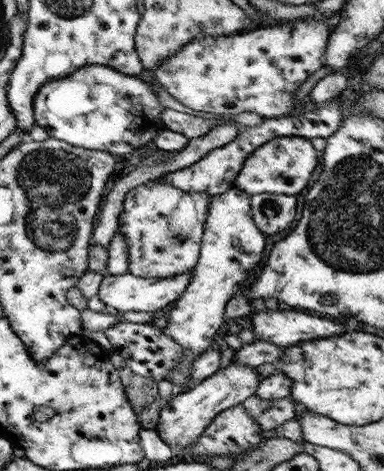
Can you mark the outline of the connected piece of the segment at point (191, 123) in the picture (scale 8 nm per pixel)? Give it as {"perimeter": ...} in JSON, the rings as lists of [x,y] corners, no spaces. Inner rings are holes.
{"perimeter":[[[162,109],[159,112],[162,127],[182,134],[188,139],[201,137],[214,125],[202,117],[178,112],[172,109]]]}

